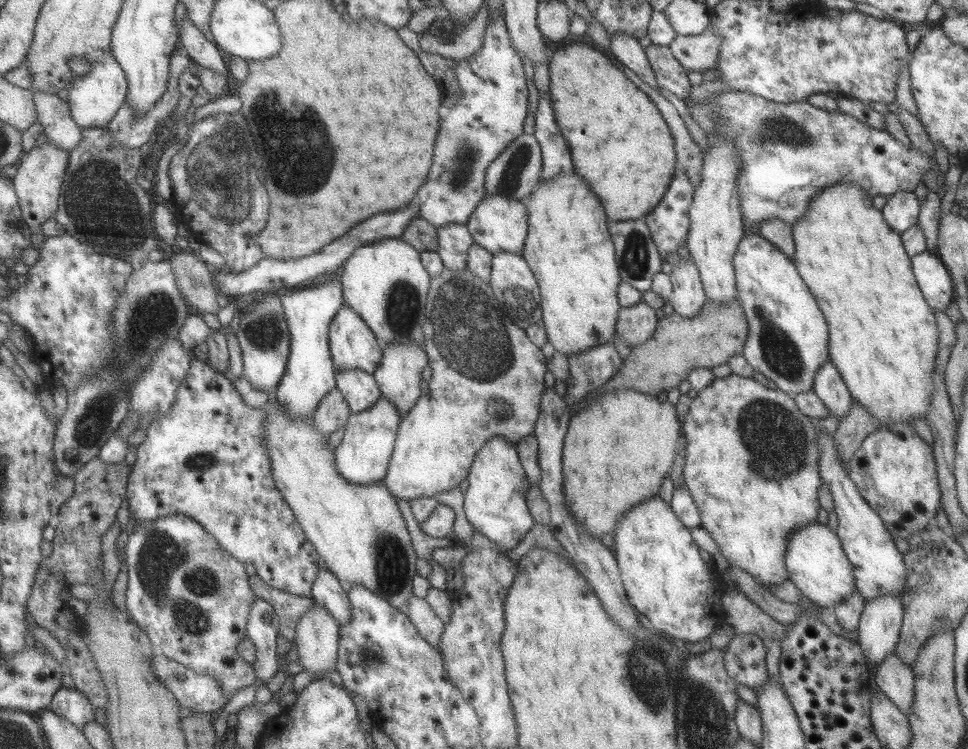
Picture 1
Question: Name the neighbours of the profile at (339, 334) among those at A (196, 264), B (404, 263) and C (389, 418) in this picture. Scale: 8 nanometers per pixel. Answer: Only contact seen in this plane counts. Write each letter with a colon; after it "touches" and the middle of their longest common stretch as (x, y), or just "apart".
A: apart
B: touches (363, 322)
C: apart

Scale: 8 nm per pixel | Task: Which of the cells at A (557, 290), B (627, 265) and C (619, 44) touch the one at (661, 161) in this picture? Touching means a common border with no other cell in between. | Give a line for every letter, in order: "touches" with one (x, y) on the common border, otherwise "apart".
A: touches (591, 192)
B: touches (624, 219)
C: touches (610, 55)

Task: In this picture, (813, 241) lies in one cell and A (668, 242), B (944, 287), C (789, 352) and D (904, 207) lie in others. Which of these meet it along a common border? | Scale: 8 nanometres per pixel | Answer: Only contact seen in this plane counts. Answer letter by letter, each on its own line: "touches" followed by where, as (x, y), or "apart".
A: apart
B: touches (918, 286)
C: touches (817, 305)
D: touches (886, 224)

